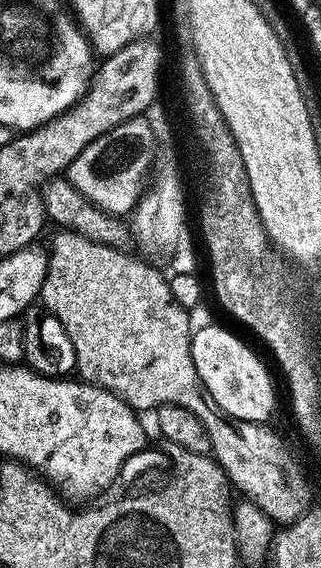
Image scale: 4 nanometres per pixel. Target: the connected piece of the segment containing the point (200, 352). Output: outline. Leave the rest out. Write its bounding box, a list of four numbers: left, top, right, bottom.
[191,327,275,423]

